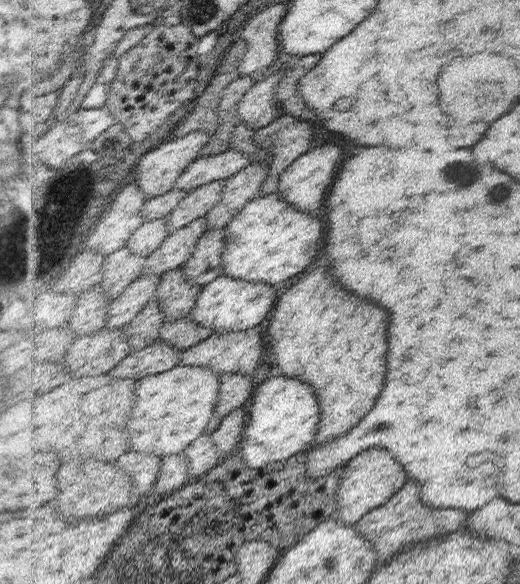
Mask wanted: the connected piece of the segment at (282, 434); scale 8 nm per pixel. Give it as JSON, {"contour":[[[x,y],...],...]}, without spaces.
{"contour":[[[281,374],[265,380],[256,389],[249,410],[249,423],[240,450],[254,469],[280,461],[285,463],[300,452],[308,451],[321,428],[322,406],[317,389],[298,377]]]}

